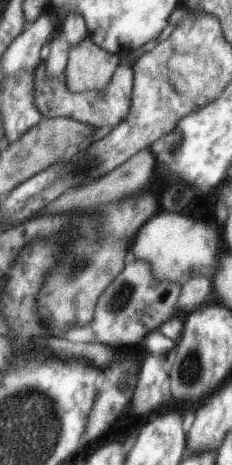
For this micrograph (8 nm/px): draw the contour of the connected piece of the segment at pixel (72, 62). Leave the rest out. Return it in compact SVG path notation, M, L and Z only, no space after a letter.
M85 37L79 45L71 45L64 71L67 89L71 93L101 91L109 85L120 54L109 53L99 47L91 37Z

